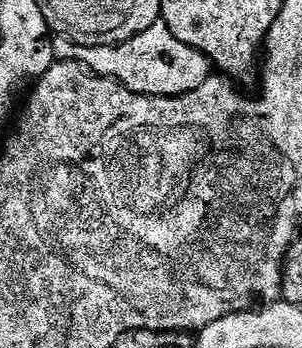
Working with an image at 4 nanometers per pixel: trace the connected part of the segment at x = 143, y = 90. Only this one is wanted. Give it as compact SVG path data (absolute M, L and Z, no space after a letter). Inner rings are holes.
M163 21L145 29L145 33L126 39L124 43L118 45L75 43L67 43L61 47L62 54L74 59L76 63L91 67L99 75L119 80L130 91L142 95L187 95L213 75L211 60L196 47L185 45L185 41L178 39Z

